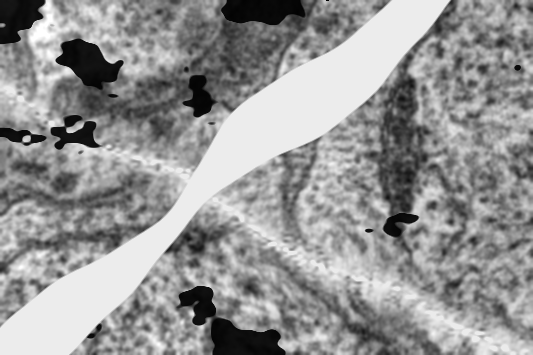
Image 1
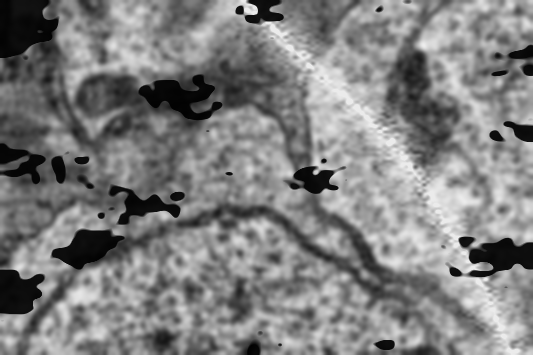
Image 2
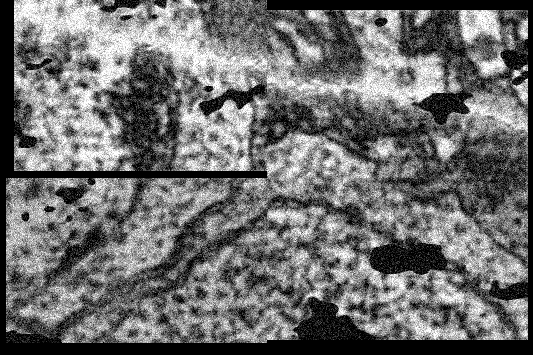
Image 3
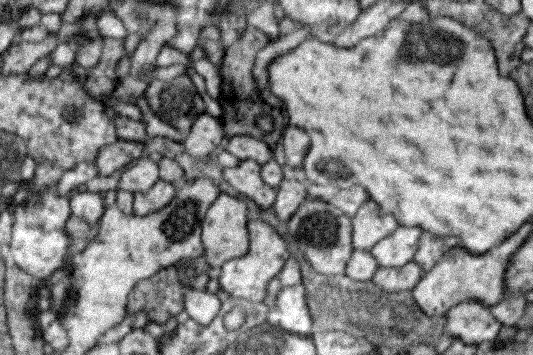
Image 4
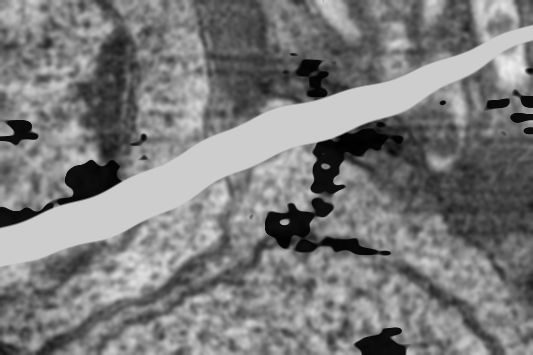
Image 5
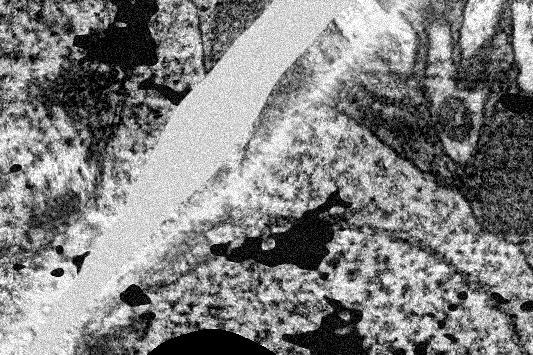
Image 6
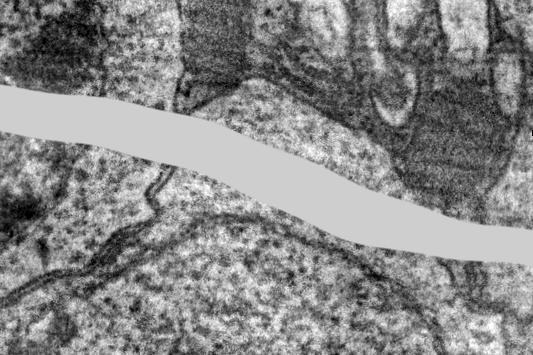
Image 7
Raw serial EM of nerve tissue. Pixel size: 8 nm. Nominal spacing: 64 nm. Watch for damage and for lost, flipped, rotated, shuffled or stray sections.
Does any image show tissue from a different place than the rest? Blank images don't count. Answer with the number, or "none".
4

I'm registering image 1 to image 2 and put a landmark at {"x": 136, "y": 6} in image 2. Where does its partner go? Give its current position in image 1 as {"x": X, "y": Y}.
{"x": 108, "y": 6}

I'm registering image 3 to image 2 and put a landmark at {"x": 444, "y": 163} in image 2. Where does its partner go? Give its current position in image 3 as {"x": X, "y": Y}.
{"x": 125, "y": 151}

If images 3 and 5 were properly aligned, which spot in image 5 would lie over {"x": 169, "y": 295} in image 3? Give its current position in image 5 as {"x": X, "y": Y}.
{"x": 152, "y": 322}

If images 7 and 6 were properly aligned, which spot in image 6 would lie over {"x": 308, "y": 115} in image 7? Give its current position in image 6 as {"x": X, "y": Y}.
{"x": 376, "y": 154}

